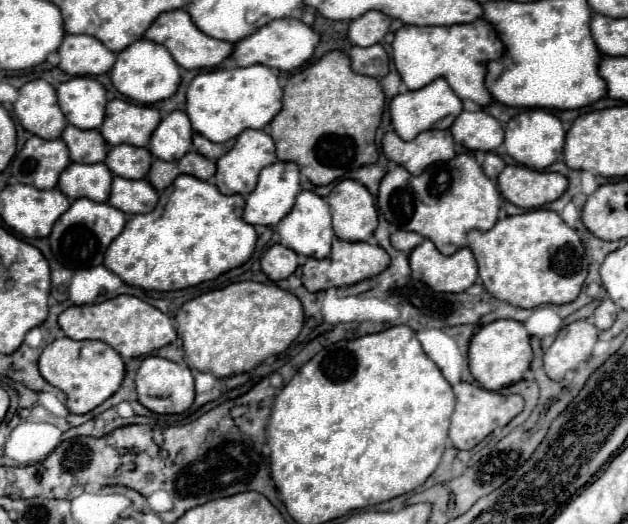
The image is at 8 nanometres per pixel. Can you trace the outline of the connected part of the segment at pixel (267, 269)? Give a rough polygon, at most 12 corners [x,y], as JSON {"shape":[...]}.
{"shape":[[272,245],[260,265],[272,281],[290,277],[298,255],[284,245]]}

